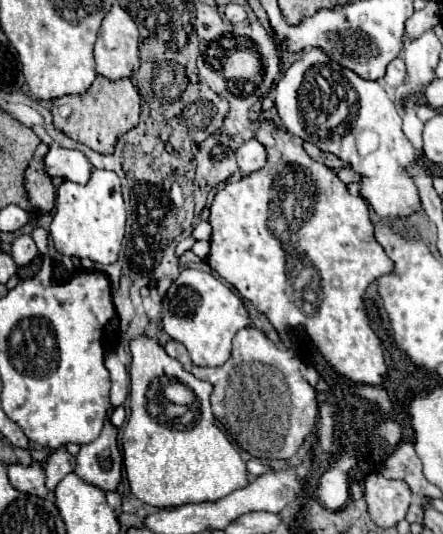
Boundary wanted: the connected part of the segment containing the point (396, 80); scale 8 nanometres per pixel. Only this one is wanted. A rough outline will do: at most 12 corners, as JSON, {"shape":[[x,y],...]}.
{"shape":[[404,59],[388,65],[384,83],[398,87],[406,79]]}

